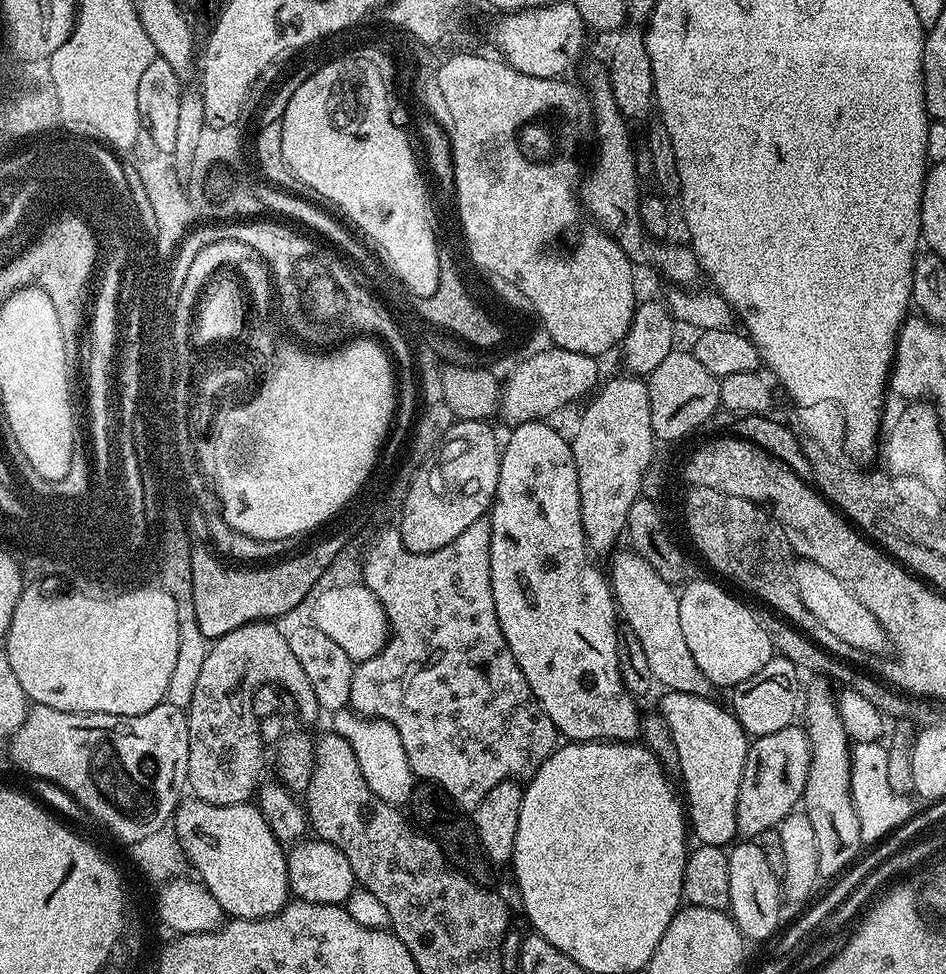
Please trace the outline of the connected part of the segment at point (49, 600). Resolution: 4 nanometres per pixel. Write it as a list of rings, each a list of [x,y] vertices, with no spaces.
[[[25,587],[18,598],[18,606],[14,606],[14,618],[10,622],[6,639],[2,646],[8,655],[10,670],[14,670],[14,678],[18,678],[18,686],[28,695],[33,705],[41,704],[57,708],[63,712],[101,712],[115,716],[137,716],[154,710],[154,706],[165,703],[167,687],[170,684],[171,674],[174,673],[174,664],[178,659],[179,618],[176,604],[168,600],[166,594],[160,592],[136,592],[129,594],[124,600],[116,602],[95,602],[80,600],[77,596],[61,596],[49,594],[43,588]]]

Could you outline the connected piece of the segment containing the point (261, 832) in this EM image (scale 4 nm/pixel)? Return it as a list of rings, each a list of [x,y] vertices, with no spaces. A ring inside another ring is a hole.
[[[188,798],[176,809],[174,829],[180,851],[187,863],[196,867],[195,875],[199,882],[218,900],[229,917],[237,920],[261,920],[282,911],[284,905],[289,903],[288,858],[285,849],[280,849],[283,848],[281,841],[276,839],[270,830],[268,819],[260,813],[255,803],[208,805],[202,800]]]

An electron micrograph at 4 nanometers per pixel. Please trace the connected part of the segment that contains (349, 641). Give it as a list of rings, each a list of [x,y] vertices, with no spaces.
[[[363,582],[328,588],[318,596],[315,597],[316,605],[312,608],[311,623],[322,630],[322,634],[334,638],[334,642],[346,650],[350,659],[354,662],[369,660],[384,649],[390,635],[388,616],[384,613],[380,599]]]

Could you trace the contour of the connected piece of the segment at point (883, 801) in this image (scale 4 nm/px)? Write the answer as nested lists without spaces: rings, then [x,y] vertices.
[[[880,742],[853,743],[850,748],[851,772],[848,775],[848,790],[852,795],[852,806],[860,823],[860,838],[865,845],[871,846],[884,839],[899,824],[905,824],[910,809],[903,795],[893,792],[888,782],[888,748]]]

